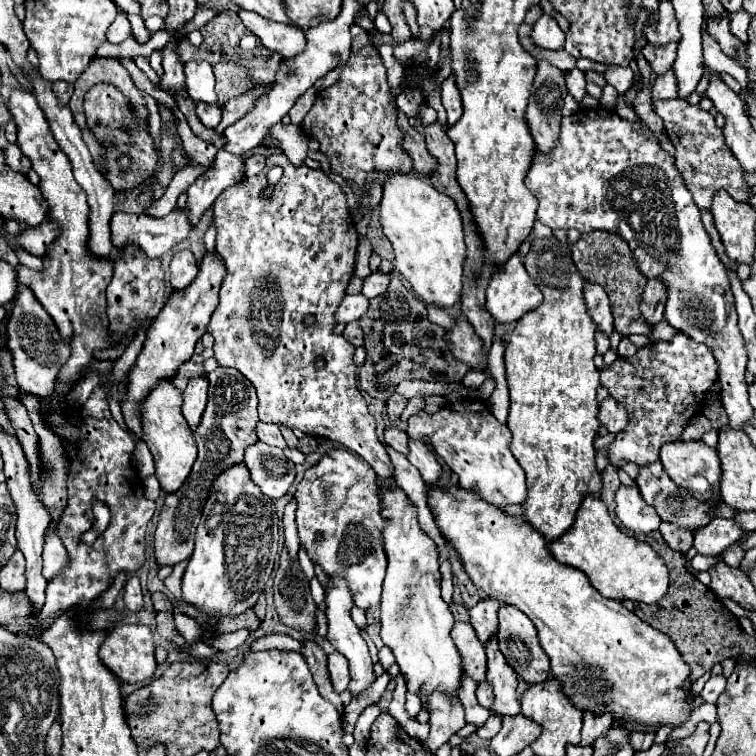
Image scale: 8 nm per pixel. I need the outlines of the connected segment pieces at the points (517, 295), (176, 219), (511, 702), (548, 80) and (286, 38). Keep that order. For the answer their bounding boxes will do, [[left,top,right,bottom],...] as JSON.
[[486,254,542,322],[110,208,192,258],[484,634,520,716],[526,60,568,156],[238,10,306,58]]

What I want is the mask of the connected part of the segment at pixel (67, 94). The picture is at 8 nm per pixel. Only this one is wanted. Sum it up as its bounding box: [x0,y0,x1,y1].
[52,80,72,104]

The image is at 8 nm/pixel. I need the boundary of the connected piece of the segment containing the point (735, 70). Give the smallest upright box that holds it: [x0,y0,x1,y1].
[702,28,748,88]

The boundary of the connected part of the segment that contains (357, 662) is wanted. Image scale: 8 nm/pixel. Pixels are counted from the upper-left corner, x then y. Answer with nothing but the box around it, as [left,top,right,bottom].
[326,578,376,698]

